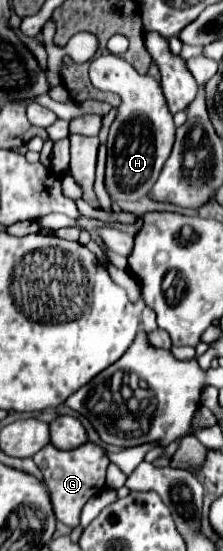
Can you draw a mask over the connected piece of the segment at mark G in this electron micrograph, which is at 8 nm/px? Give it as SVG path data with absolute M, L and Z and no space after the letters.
M90 441L76 449L70 449L70 451L60 451L54 445L46 445L32 459L44 475L44 483L50 491L50 501L52 501L56 519L68 527L76 527L84 503L90 497L102 493L102 489L106 485L106 467L110 465L108 451Z

